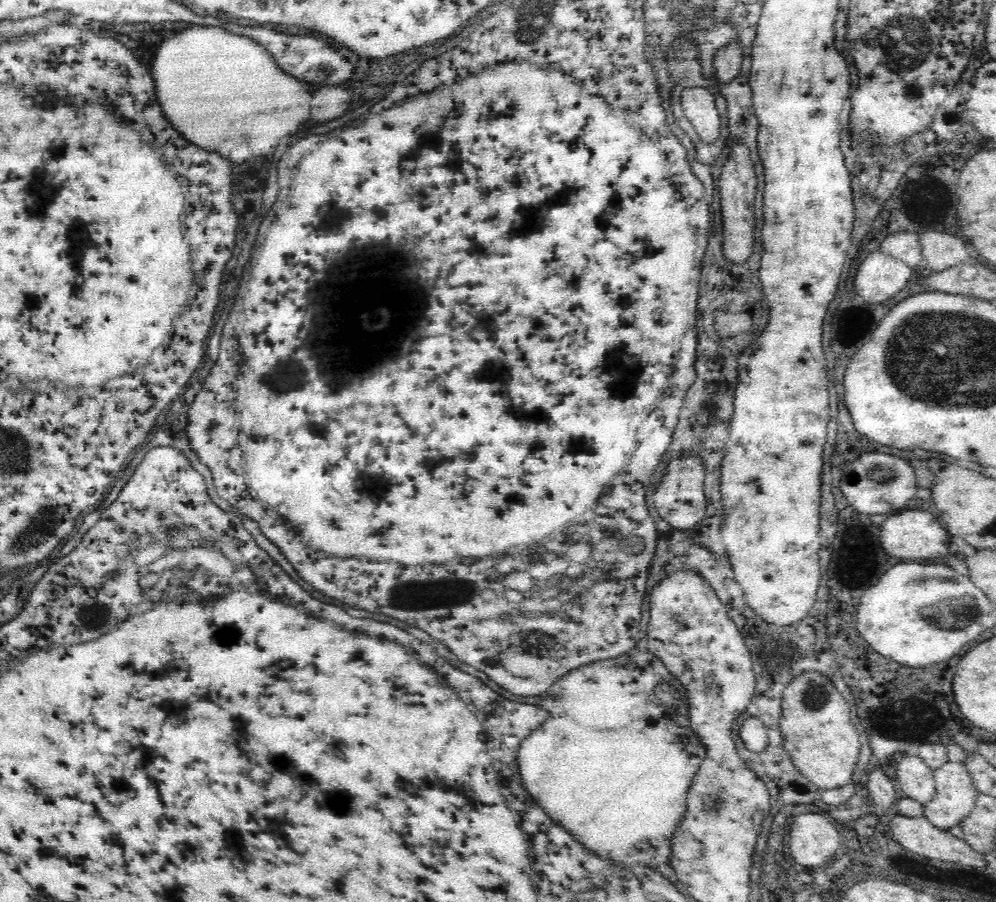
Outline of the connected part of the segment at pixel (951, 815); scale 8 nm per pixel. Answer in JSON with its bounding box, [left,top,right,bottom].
[924,761,979,829]

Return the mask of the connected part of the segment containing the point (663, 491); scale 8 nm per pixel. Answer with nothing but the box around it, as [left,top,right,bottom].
[656,458,706,530]

